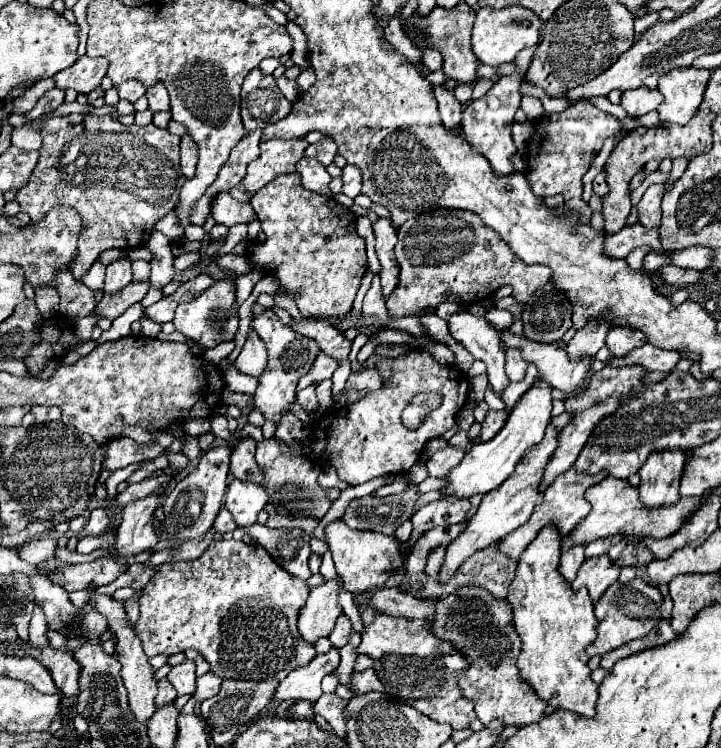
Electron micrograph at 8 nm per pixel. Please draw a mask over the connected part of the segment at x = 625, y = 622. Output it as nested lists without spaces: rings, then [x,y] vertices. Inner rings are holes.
[[[640,577],[632,579],[626,585],[614,583],[612,587],[608,587],[608,591],[594,605],[594,613],[596,613],[598,621],[600,621],[600,625],[598,625],[598,637],[596,637],[596,641],[586,649],[588,657],[610,653],[610,651],[626,645],[632,639],[648,635],[662,621],[660,607],[662,607],[662,593],[656,587],[648,585]]]

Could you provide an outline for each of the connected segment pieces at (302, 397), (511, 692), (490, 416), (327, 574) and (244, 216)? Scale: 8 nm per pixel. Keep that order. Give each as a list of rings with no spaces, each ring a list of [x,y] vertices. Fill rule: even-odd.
[[[310,385],[302,389],[296,395],[296,401],[306,409],[306,411],[318,411],[318,399],[316,399],[316,385]]]
[[[464,587],[458,593],[438,597],[432,629],[440,639],[450,641],[462,651],[470,663],[468,671],[460,671],[458,685],[466,699],[474,699],[474,709],[484,725],[492,719],[504,723],[504,727],[524,727],[546,717],[546,703],[526,685],[518,675],[518,655],[522,651],[520,637],[512,631],[512,609],[506,601],[498,601],[484,589]]]
[[[504,409],[504,411],[488,411],[488,413],[486,413],[486,419],[482,421],[482,431],[480,431],[480,435],[478,435],[474,441],[470,441],[470,443],[474,445],[474,443],[492,439],[492,437],[500,431],[500,427],[504,425],[508,413],[510,413],[508,409]]]
[[[326,551],[322,557],[322,564],[319,572],[323,575],[324,579],[333,579],[334,577],[338,577],[332,560],[331,552]]]
[[[228,191],[222,195],[214,195],[214,203],[210,205],[212,217],[216,223],[224,223],[226,227],[232,227],[236,223],[248,223],[254,217],[254,209],[250,203],[234,199]]]

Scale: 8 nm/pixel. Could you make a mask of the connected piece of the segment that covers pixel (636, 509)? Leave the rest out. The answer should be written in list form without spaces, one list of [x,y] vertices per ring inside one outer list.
[[[606,477],[600,483],[588,487],[586,501],[592,505],[590,513],[574,527],[574,531],[570,531],[570,535],[566,535],[562,539],[560,551],[568,551],[574,545],[586,545],[600,537],[612,537],[616,533],[624,535],[624,537],[634,537],[634,539],[646,539],[646,537],[664,539],[668,535],[676,533],[682,527],[682,523],[686,521],[686,517],[690,515],[690,511],[698,505],[698,497],[680,497],[680,501],[674,505],[646,509],[646,507],[642,507],[642,503],[638,499],[638,489],[634,489],[628,481],[614,479],[614,477]]]

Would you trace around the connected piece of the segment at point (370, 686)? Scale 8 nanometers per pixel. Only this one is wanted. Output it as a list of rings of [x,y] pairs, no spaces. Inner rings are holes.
[[[372,669],[366,671],[352,671],[350,675],[350,689],[354,693],[368,693],[368,691],[384,691],[380,679],[376,677],[376,673]]]

